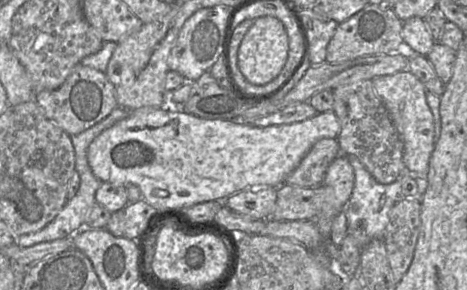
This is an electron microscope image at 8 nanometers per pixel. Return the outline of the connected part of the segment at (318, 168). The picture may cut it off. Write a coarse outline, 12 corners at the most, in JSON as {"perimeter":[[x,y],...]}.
{"perimeter":[[337,139],[317,141],[285,183],[319,186],[341,154]]}

